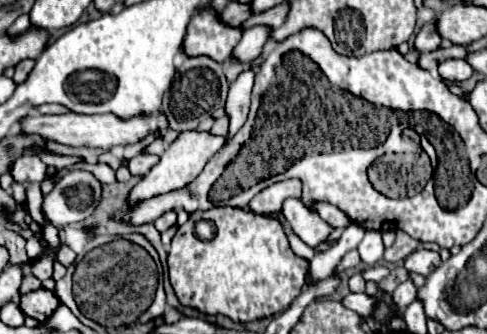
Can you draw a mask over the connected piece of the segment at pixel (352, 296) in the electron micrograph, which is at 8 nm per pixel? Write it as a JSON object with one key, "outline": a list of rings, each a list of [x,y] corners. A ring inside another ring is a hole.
{"outline":[[[349,293],[347,297],[343,297],[343,305],[359,315],[369,315],[373,311],[373,303],[377,299],[375,297],[367,297],[365,293]]]}

